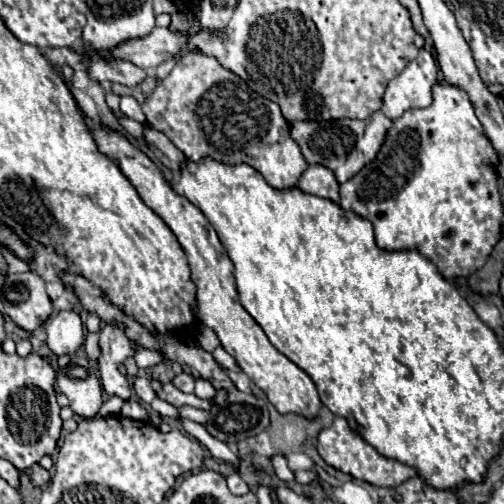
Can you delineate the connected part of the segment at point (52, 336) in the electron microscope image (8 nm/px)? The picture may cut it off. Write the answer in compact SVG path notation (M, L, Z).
M58 312L56 318L46 326L46 332L46 344L56 356L72 356L84 342L84 326L76 312Z

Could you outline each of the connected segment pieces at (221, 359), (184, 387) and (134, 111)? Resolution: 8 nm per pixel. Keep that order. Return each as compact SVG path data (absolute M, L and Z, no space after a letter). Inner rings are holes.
M222 346L215 349L213 357L218 364L222 364L223 368L228 368L228 370L240 370L238 364L236 364L236 360L234 360L234 358L232 358L232 356L230 356Z
M178 374L174 380L174 386L182 392L194 392L194 378L188 376L188 374Z
M122 96L120 112L122 112L126 118L132 118L132 120L136 120L136 122L144 122L144 124L146 124L146 116L144 116L138 100L132 98L132 96Z

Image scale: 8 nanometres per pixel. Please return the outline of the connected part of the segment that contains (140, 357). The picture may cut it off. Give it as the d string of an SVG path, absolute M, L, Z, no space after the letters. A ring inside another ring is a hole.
M140 348L134 355L134 359L139 368L151 368L163 362L163 356L156 350Z

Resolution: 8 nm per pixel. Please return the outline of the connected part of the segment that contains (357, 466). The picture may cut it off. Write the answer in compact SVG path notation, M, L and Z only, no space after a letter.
M336 418L330 428L320 432L318 452L320 452L320 456L324 458L326 464L334 466L336 470L340 470L344 474L354 476L356 480L364 480L364 482L370 482L374 486L398 486L398 484L416 476L416 470L412 466L406 466L398 460L386 458L380 452L376 452L374 446L370 446L358 432L354 432L348 426L346 418Z

